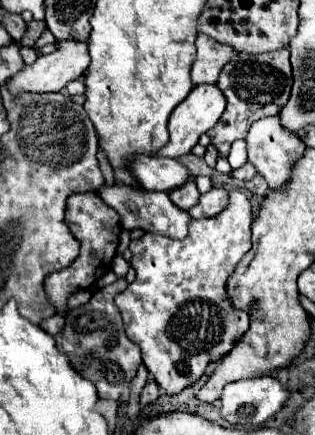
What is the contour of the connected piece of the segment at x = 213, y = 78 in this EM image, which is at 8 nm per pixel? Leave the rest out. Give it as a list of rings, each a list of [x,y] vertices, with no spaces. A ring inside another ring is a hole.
[[[198,33],[196,47],[198,47],[198,55],[192,65],[194,85],[216,83],[222,67],[232,59],[232,55],[236,51],[230,45],[222,45],[218,41],[214,41],[212,37],[206,37],[204,33]]]

